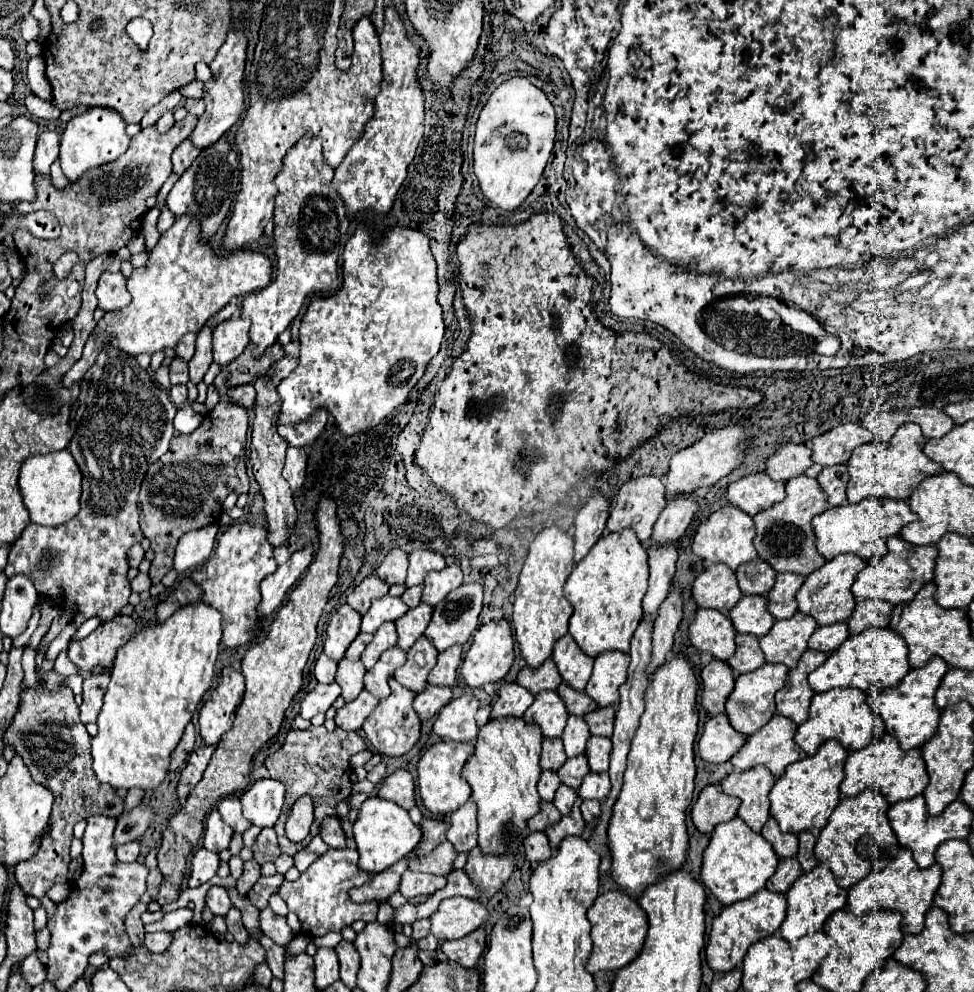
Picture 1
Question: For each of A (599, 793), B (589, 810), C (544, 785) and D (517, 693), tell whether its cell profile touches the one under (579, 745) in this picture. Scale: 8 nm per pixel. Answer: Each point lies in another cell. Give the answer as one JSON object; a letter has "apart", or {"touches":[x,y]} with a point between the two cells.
{"A":"apart","B":"apart","C":"apart","D":"apart"}

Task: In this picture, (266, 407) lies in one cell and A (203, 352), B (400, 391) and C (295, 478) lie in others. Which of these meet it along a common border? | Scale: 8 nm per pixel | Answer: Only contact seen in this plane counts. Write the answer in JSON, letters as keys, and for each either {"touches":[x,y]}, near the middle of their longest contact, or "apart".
{"A":"apart","B":{"touches":[278,394]},"C":{"touches":[282,470]}}

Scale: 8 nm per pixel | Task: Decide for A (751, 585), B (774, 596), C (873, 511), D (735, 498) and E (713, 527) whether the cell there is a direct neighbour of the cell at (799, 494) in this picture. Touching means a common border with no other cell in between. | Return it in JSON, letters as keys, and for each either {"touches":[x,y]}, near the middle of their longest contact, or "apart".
{"A":{"touches":[768,564]},"B":{"touches":[792,572]},"C":{"touches":[815,535]},"D":{"touches":[773,504]},"E":{"touches":[754,536]}}

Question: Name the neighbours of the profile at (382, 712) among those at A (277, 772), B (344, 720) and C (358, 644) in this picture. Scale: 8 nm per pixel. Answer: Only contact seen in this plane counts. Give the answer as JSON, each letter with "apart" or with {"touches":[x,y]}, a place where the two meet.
{"A":{"touches":[364,738]},"B":{"touches":[368,714]},"C":"apart"}

